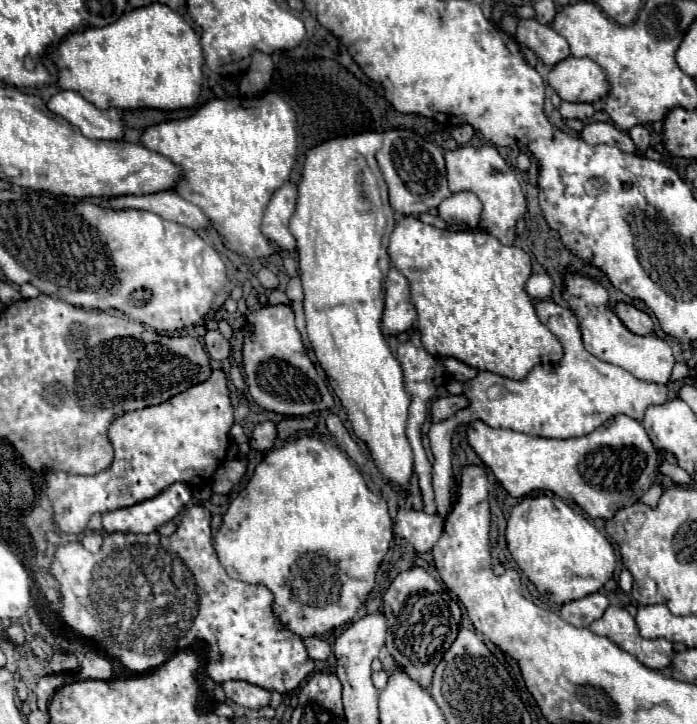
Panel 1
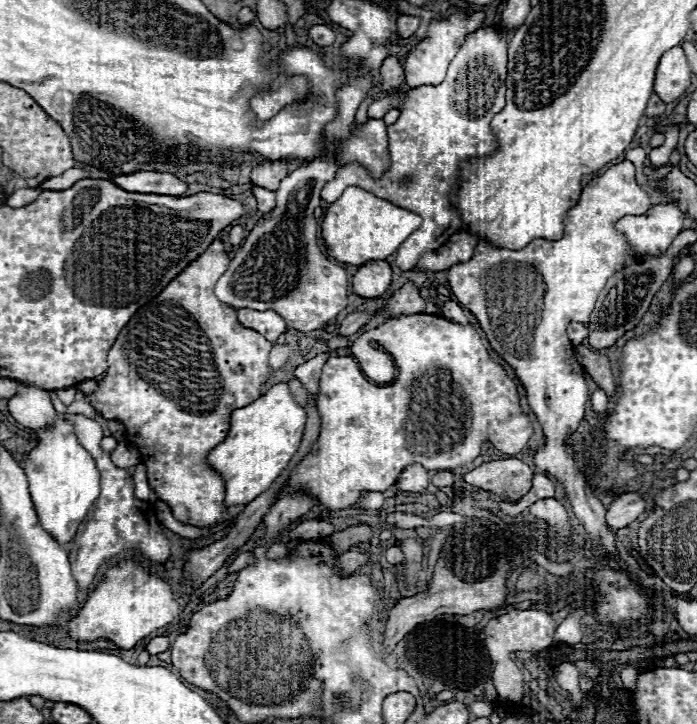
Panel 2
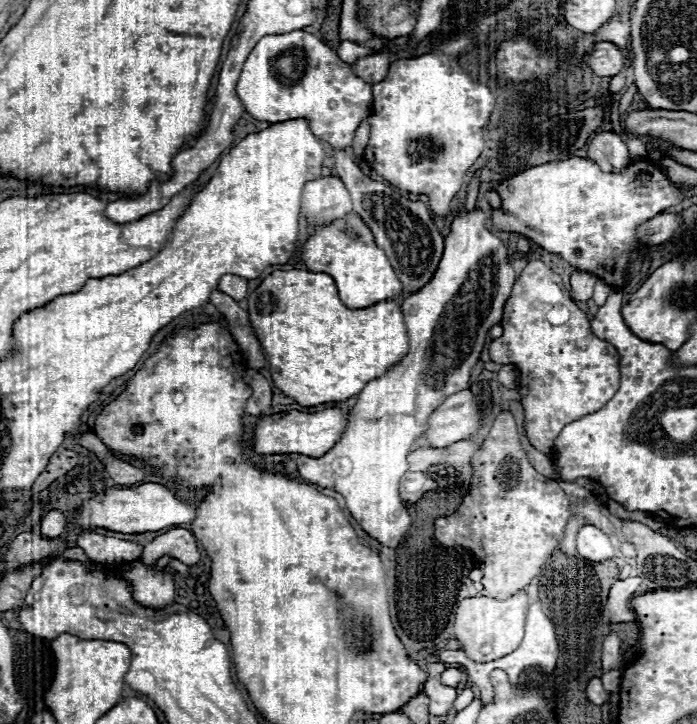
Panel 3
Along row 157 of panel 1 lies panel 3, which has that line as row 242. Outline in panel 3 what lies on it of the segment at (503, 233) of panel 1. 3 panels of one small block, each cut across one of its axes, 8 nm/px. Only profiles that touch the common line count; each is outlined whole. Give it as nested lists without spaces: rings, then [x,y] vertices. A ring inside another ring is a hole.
[[[472,210],[456,216],[450,234],[446,236],[444,254],[432,280],[402,302],[402,314],[410,342],[408,354],[398,364],[390,366],[380,378],[374,378],[366,384],[366,388],[358,396],[356,406],[350,412],[342,440],[330,452],[326,452],[320,458],[310,458],[302,454],[292,456],[304,480],[340,492],[346,498],[346,508],[350,510],[352,518],[364,528],[364,532],[368,532],[384,546],[396,548],[412,524],[410,514],[406,510],[406,502],[398,494],[400,478],[408,470],[406,456],[414,440],[426,432],[428,416],[450,394],[468,388],[468,378],[478,358],[458,356],[480,356],[488,330],[502,318],[502,308],[510,296],[512,284],[514,270],[508,262],[508,250],[506,246],[502,246],[498,236],[486,230],[486,214],[480,210]]]

